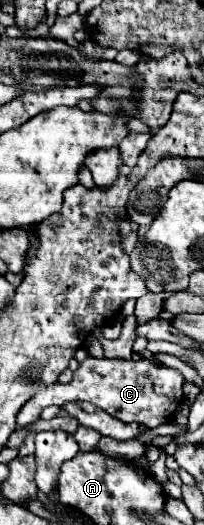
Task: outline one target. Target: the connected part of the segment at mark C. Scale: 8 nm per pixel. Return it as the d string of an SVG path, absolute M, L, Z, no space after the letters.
M87 358L85 362L79 364L79 368L73 374L73 380L69 384L59 384L55 382L53 386L47 386L39 394L35 394L25 406L19 410L17 418L19 424L29 424L35 418L41 416L41 410L55 404L63 406L65 402L91 402L105 410L107 414L119 418L121 422L141 422L149 428L167 424L171 420L171 414L175 414L177 406L183 402L183 376L173 370L173 368L157 368L149 360L97 360L97 358Z

